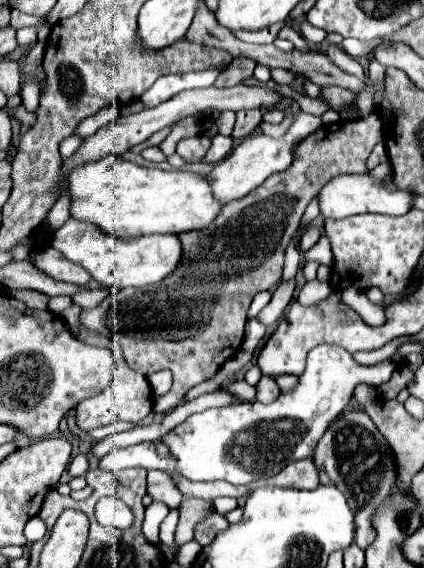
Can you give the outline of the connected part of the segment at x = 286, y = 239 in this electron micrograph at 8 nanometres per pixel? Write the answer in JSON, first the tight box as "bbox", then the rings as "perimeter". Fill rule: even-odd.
{"bbox":[79,112,383,412],"perimeter":[[[373,112],[367,118],[359,120],[341,120],[329,126],[321,126],[315,134],[311,134],[307,140],[299,144],[299,150],[295,152],[295,162],[279,174],[273,174],[267,178],[257,192],[247,194],[241,200],[231,202],[225,206],[225,210],[215,218],[207,230],[199,232],[187,232],[181,234],[183,242],[183,266],[171,274],[171,278],[163,280],[155,286],[145,288],[125,288],[117,294],[107,296],[97,308],[89,312],[81,312],[79,324],[81,328],[89,332],[97,332],[101,336],[111,336],[123,346],[125,362],[129,368],[137,370],[139,374],[153,374],[159,370],[171,370],[173,372],[173,402],[155,402],[155,412],[167,412],[177,406],[177,402],[197,384],[209,380],[243,344],[243,332],[247,324],[247,310],[255,294],[263,290],[273,290],[281,282],[283,272],[283,260],[285,250],[299,228],[301,214],[305,212],[307,204],[319,190],[325,186],[327,180],[339,174],[363,174],[367,172],[365,160],[375,148],[377,142],[383,140],[383,128],[381,118],[377,112]],[[153,296],[167,296],[167,322],[161,322],[161,314],[155,308]],[[183,304],[191,304],[189,310],[183,312]]]}

